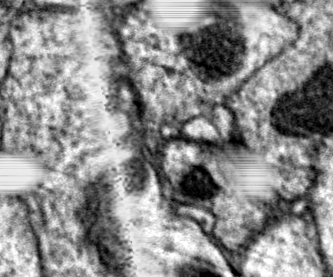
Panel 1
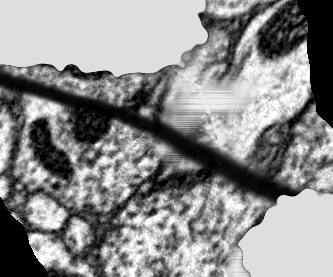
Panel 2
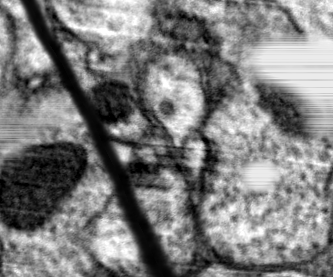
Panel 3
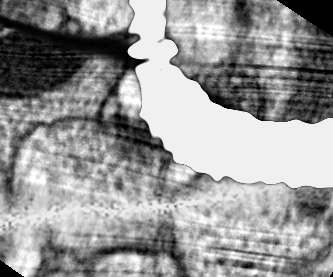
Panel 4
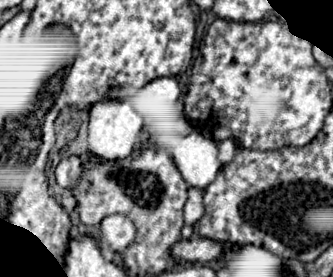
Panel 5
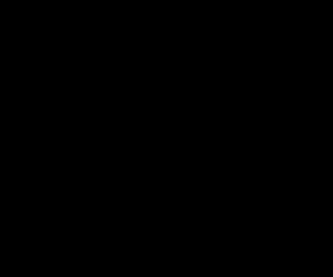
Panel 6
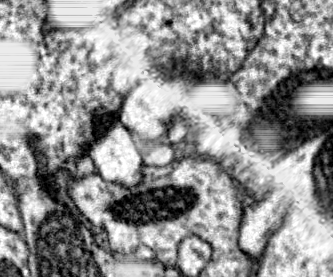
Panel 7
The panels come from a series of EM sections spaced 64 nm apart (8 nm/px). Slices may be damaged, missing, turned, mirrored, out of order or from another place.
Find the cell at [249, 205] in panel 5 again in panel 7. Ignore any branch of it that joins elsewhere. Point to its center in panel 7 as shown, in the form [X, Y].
[293, 85]

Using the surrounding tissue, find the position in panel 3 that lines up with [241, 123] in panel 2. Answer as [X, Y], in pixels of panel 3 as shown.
[145, 48]

